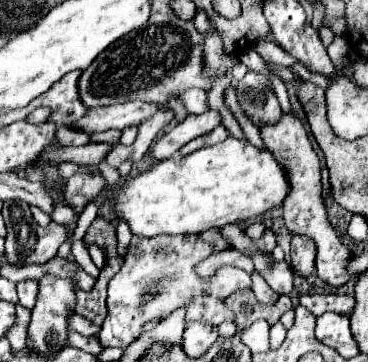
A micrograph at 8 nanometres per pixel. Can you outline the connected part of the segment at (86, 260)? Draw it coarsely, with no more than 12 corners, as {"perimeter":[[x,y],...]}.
{"perimeter":[[83,240],[73,242],[70,258],[87,274],[97,278],[99,268],[93,264]]}

